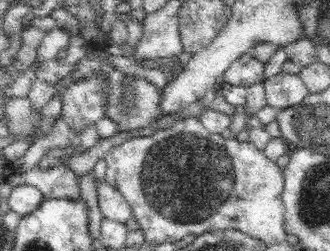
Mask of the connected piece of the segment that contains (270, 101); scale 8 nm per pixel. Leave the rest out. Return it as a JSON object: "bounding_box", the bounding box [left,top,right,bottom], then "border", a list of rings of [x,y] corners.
{"bounding_box":[261,71,307,109],"border":[[[281,71],[261,80],[266,104],[278,109],[297,104],[306,97],[307,89],[299,75]]]}

